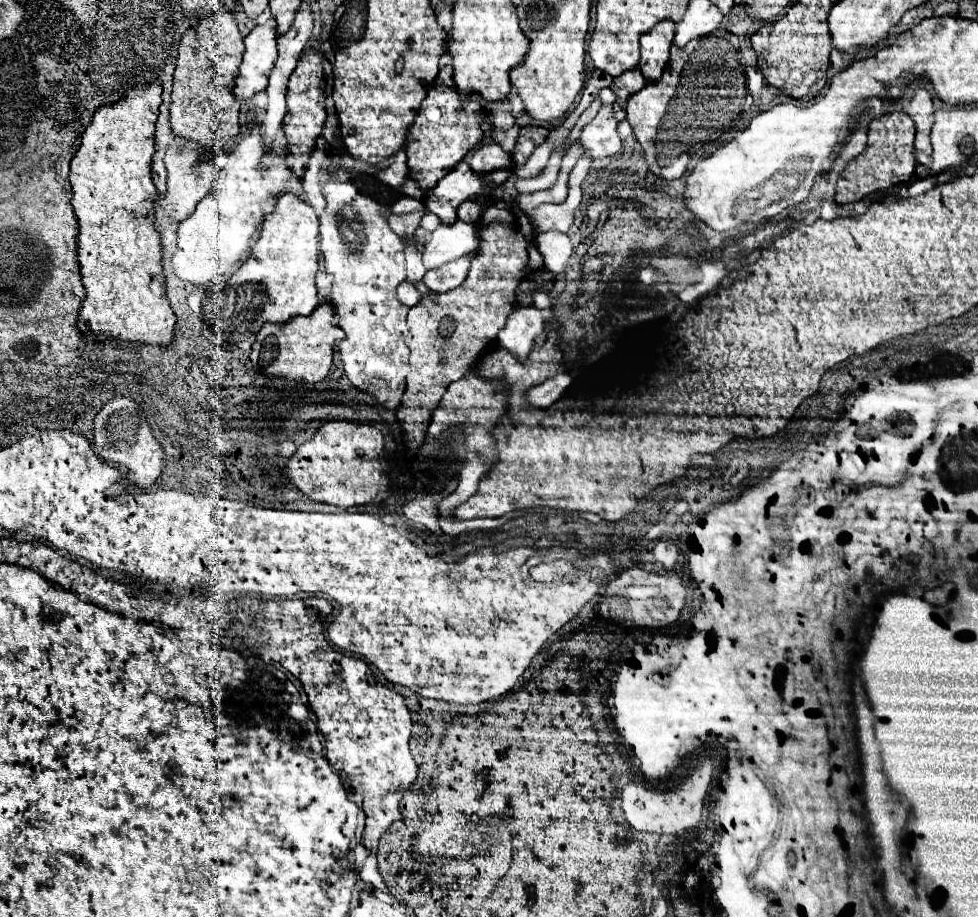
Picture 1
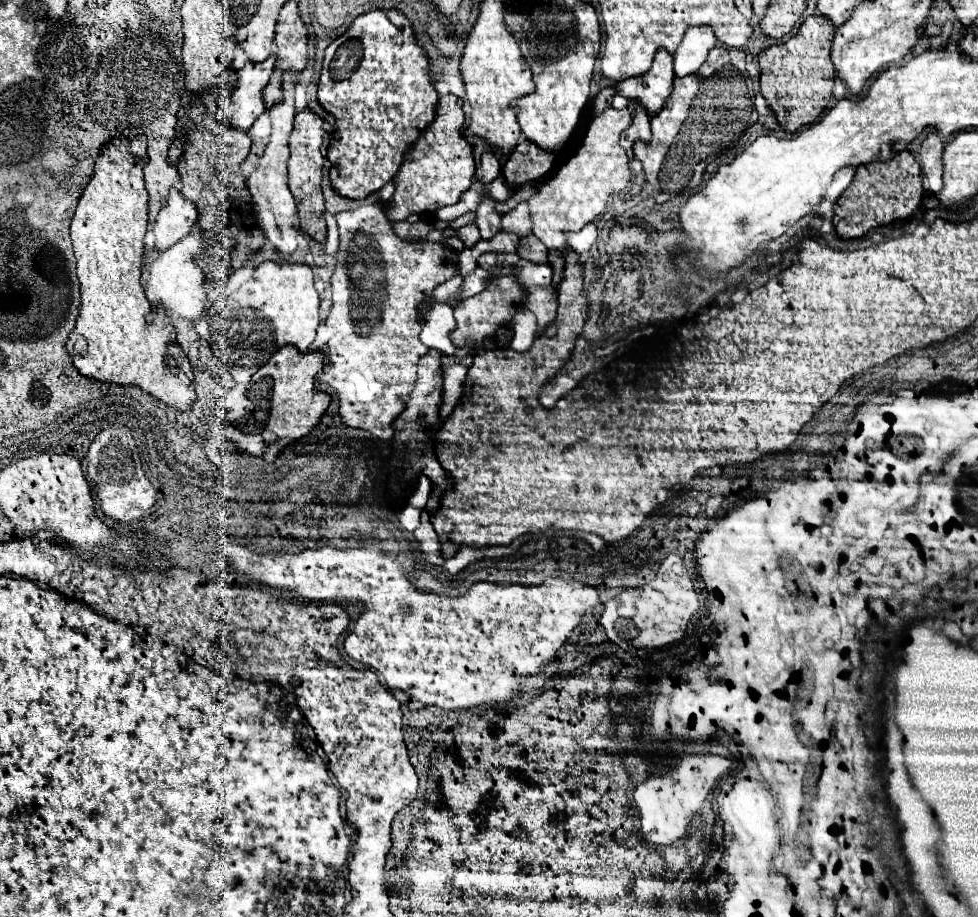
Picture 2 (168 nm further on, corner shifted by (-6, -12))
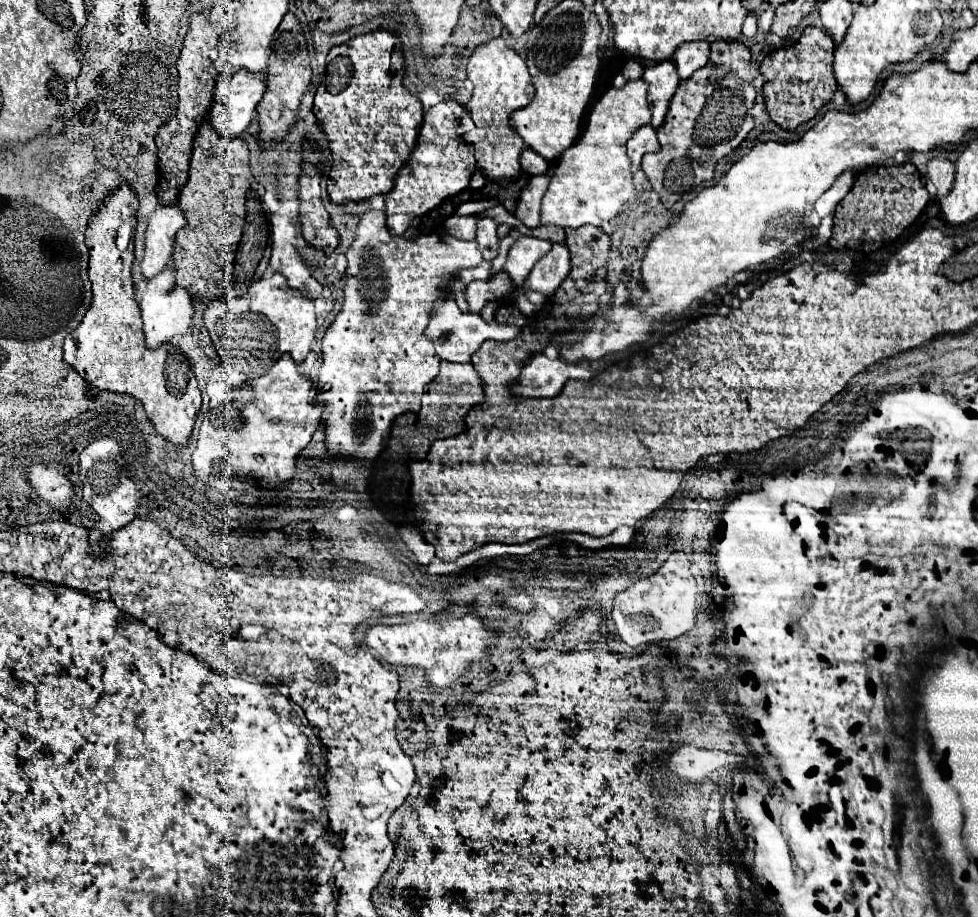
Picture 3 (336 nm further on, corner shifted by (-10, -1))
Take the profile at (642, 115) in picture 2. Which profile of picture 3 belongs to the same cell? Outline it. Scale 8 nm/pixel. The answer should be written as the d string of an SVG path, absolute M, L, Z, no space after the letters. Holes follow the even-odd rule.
M641 125L633 131L631 139L627 141L627 155L631 159L631 167L633 171L641 165L641 157L647 151L659 151L659 141L657 141L657 133L651 125Z

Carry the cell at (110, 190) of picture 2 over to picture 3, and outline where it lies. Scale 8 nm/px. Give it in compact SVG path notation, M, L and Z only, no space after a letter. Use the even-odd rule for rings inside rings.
M121 183L117 189L109 191L103 205L99 205L89 219L85 245L89 249L93 301L79 327L67 335L63 359L73 365L85 381L89 381L91 391L107 389L137 397L145 405L155 429L175 445L185 445L199 411L201 395L191 363L179 353L179 349L171 343L163 343L157 349L145 345L141 305L135 301L131 279L131 267L135 261L131 242L137 227L137 209L139 199L135 191L129 183Z

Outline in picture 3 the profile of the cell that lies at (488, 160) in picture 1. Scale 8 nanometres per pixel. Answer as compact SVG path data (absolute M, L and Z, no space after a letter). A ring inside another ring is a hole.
M479 219L477 221L477 245L485 259L497 257L499 239L497 239L497 227L499 223L495 219Z

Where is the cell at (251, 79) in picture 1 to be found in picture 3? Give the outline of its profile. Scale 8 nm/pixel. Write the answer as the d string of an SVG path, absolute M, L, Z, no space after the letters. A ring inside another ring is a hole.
M247 69L237 71L227 87L215 87L213 91L213 107L209 111L209 121L211 125L227 139L237 139L253 121L257 103L261 101L261 97L265 95L265 87L267 87L267 73L251 73Z

